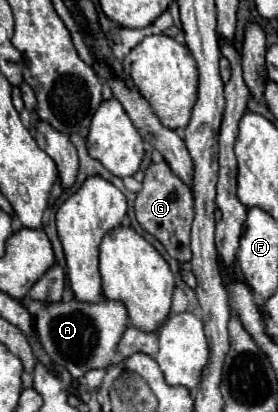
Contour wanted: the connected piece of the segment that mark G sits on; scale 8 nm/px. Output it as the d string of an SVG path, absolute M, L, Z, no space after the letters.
M164 160L152 162L146 168L142 190L136 194L134 212L136 212L136 220L140 222L140 226L148 234L158 238L174 260L182 264L188 264L192 260L192 252L190 252L190 224L194 218L192 188L180 178L176 178L176 174L172 174L172 170L168 168Z

